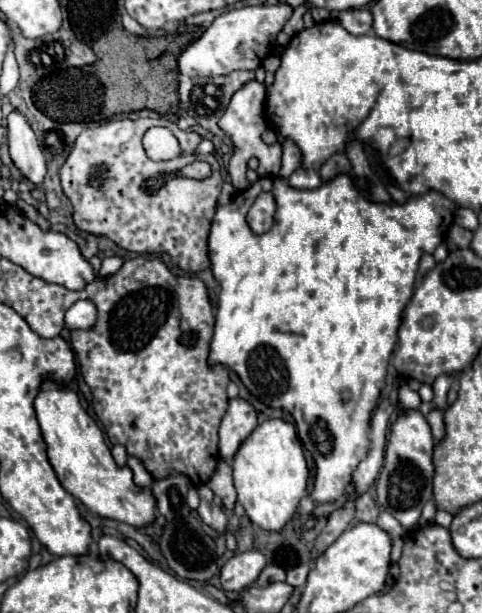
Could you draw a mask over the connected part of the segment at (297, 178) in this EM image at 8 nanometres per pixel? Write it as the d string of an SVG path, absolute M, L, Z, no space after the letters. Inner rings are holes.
M298 167L290 179L288 179L288 185L294 187L294 189L316 189L322 185L322 179L316 171L312 169L304 169L304 167Z

